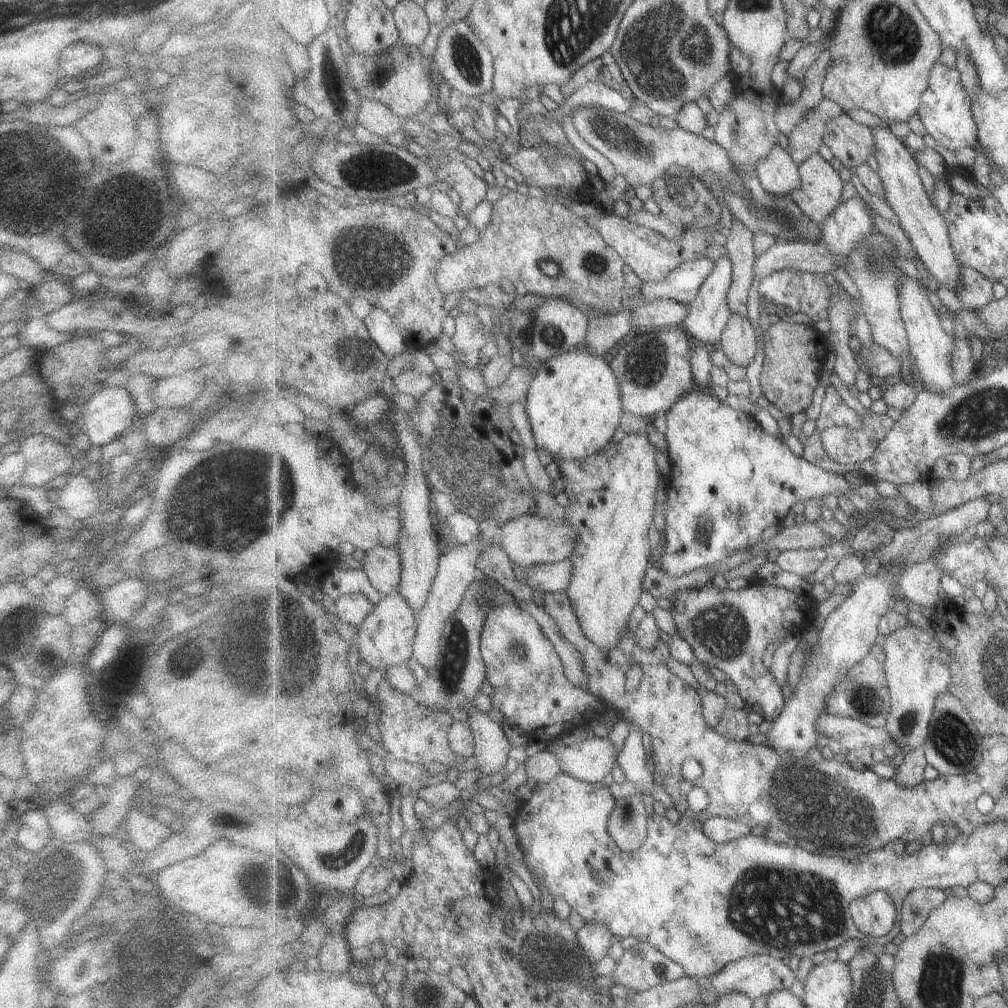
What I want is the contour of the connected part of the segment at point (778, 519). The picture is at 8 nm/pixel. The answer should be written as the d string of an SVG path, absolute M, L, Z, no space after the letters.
M703 389L692 391L675 402L665 413L665 418L665 437L672 468L670 476L666 479L666 529L663 532L666 552L662 556L660 569L671 578L684 576L702 567L711 567L739 550L757 545L769 526L781 525L795 504L810 501L811 498L824 500L827 495L837 498L843 496L853 502L856 512L869 514L869 519L882 520L896 532L915 528L922 521L917 515L911 518L897 518L891 510L873 514L873 501L855 494L853 488L858 489L857 486L845 480L845 476L824 470L802 456L795 456L785 440L767 434L753 415L733 410L713 395L707 395Z

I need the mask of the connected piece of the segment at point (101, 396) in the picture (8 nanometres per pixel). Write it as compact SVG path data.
M105 386L86 403L81 410L78 428L89 439L90 445L99 447L107 445L128 432L133 425L134 417L137 415L135 402L126 388L116 388Z

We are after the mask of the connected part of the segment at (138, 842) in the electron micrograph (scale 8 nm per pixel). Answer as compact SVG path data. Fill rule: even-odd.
M135 810L131 816L127 816L127 838L131 844L143 852L155 850L167 836L169 828L157 822L151 816L145 816L143 812Z

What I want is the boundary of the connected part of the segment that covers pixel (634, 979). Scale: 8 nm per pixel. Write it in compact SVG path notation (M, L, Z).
M651 944L626 950L612 972L615 984L641 993L668 981L686 977L685 968Z

